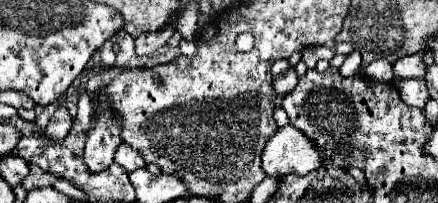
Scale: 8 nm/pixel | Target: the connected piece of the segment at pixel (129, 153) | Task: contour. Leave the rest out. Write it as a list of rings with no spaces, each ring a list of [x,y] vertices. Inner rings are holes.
[[[125,143],[117,149],[115,163],[119,163],[121,167],[125,167],[125,171],[129,171],[129,173],[131,173],[131,171],[135,171],[135,169],[139,169],[139,167],[145,167],[143,157],[141,157],[141,155],[137,155],[137,151],[135,151],[133,147],[125,145]]]

